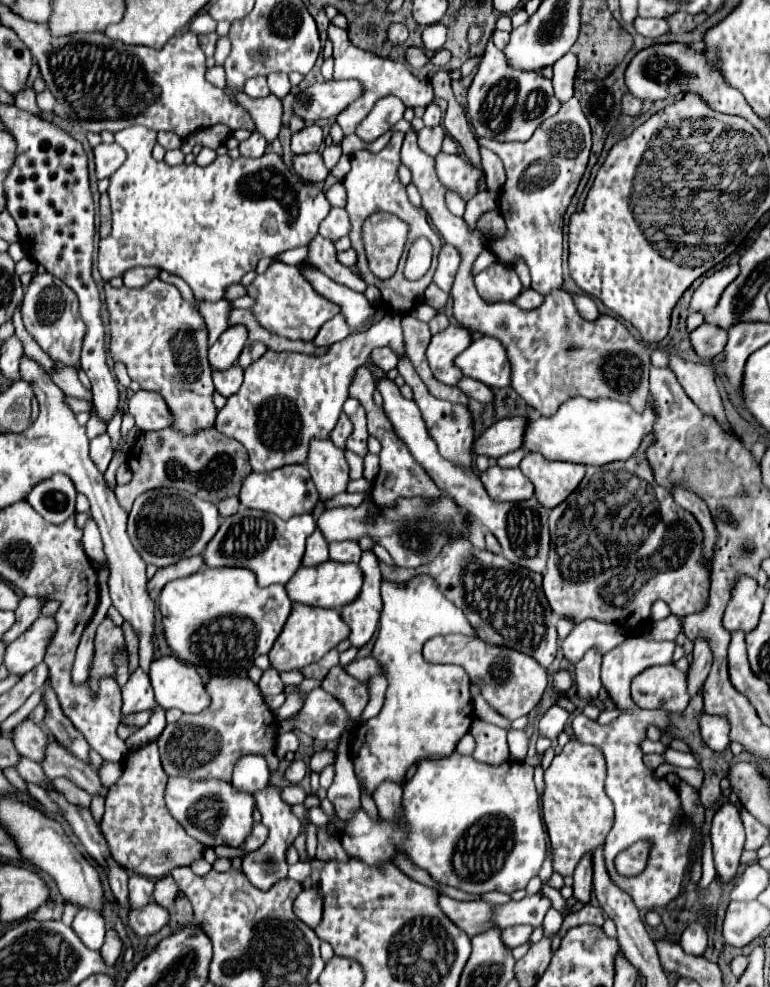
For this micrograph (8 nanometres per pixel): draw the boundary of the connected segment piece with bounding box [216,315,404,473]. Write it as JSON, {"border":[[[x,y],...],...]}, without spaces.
{"border":[[[386,315],[368,331],[352,333],[340,343],[330,345],[322,357],[266,351],[258,361],[244,371],[242,387],[228,397],[228,403],[218,411],[216,429],[236,441],[240,441],[256,473],[266,473],[276,467],[304,463],[308,453],[308,441],[312,437],[330,437],[332,427],[342,411],[342,403],[348,399],[348,383],[356,367],[368,361],[372,349],[389,346],[394,353],[404,355],[404,340],[400,315]]]}

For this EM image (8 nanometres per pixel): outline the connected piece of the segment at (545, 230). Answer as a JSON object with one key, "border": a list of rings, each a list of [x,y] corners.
{"border":[[[572,97],[560,111],[546,119],[542,127],[524,143],[500,143],[488,138],[477,138],[480,147],[494,151],[506,169],[506,183],[500,199],[500,213],[506,221],[508,235],[500,245],[488,245],[500,263],[514,265],[522,257],[532,275],[532,289],[546,295],[562,287],[562,217],[576,193],[580,177],[590,157],[590,125]]]}

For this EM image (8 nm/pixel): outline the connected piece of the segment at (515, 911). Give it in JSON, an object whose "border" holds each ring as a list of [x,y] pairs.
{"border":[[[526,895],[520,901],[494,905],[492,923],[498,929],[506,929],[510,925],[520,925],[520,923],[538,927],[542,925],[550,907],[552,907],[552,901],[546,895]]]}

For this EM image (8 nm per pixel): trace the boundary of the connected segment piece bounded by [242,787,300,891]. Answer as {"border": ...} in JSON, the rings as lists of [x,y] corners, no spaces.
{"border":[[[266,787],[264,791],[258,791],[254,795],[254,799],[256,799],[258,811],[262,813],[262,823],[268,827],[268,839],[266,839],[264,847],[244,855],[242,867],[244,867],[244,873],[254,887],[258,887],[262,891],[268,891],[280,879],[288,879],[288,867],[290,865],[286,861],[286,849],[294,843],[296,835],[300,833],[300,819],[290,813],[290,805],[286,805],[280,799],[280,791],[276,787]]]}

